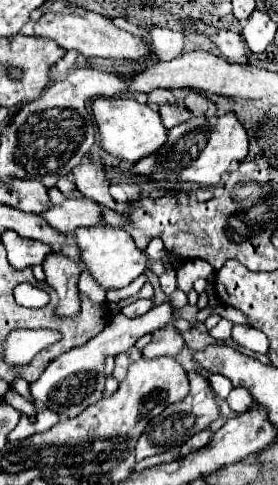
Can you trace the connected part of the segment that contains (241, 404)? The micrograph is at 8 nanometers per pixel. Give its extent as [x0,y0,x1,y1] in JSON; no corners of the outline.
[227,387,253,413]

